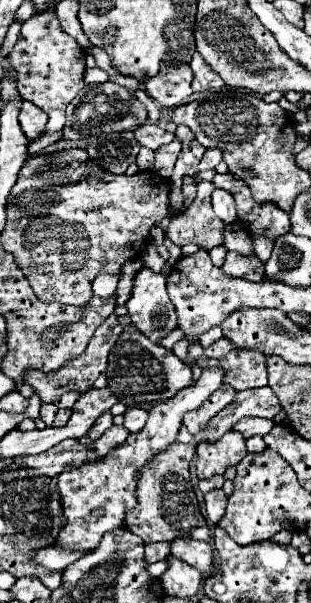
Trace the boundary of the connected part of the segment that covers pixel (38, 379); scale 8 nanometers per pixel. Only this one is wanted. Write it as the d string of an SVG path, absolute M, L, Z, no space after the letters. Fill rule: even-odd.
M113 313L111 317L107 317L107 321L103 321L103 325L99 325L97 327L97 331L95 331L95 335L93 335L93 339L89 341L89 345L87 345L87 349L79 355L79 357L75 357L75 359L71 359L71 362L67 362L61 369L57 369L55 373L51 373L51 375L45 375L45 373L39 370L31 370L27 371L27 373L23 373L23 381L25 383L29 383L37 393L39 393L39 397L41 397L41 401L45 401L45 403L51 403L55 397L59 397L59 395L63 395L65 391L89 391L91 387L93 387L93 383L95 383L95 379L107 369L107 355L109 355L109 351L111 351L111 347L115 345L115 341L117 341L117 337L121 335L121 331L123 331L123 327L119 325L119 321L117 321L117 315Z

